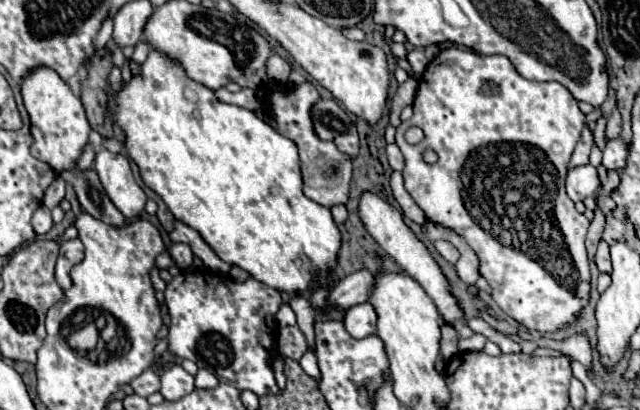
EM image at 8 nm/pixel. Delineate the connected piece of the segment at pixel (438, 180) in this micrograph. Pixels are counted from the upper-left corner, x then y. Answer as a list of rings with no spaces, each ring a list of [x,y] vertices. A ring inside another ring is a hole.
[[[447,47],[431,61],[427,65],[423,77],[421,77],[421,85],[423,85],[421,91],[417,91],[417,95],[415,95],[413,117],[409,121],[401,123],[401,127],[397,129],[397,145],[399,145],[399,149],[405,157],[405,169],[403,169],[405,189],[415,199],[415,203],[425,211],[425,217],[429,221],[453,229],[477,253],[477,257],[481,261],[479,273],[489,281],[491,297],[501,307],[501,311],[505,311],[509,317],[513,317],[523,327],[527,327],[529,331],[535,331],[535,333],[553,333],[555,329],[575,321],[579,311],[589,303],[589,289],[591,289],[591,285],[589,285],[589,279],[591,279],[589,261],[587,261],[587,253],[585,253],[585,235],[587,235],[587,229],[589,229],[589,219],[575,209],[575,203],[569,201],[569,195],[565,193],[567,165],[569,165],[571,153],[577,145],[577,139],[581,137],[581,131],[585,127],[585,115],[581,113],[579,103],[557,81],[539,83],[539,81],[523,79],[515,71],[511,61],[503,55],[479,55],[479,53],[473,53],[469,49],[459,49],[459,47]],[[413,125],[421,127],[423,133],[425,133],[425,139],[417,145],[409,145],[405,141],[405,131]],[[427,147],[431,147],[439,155],[439,161],[435,165],[427,165],[423,161],[423,149],[427,149]]]

